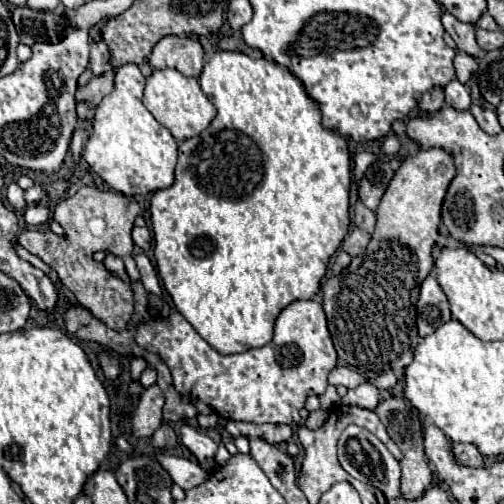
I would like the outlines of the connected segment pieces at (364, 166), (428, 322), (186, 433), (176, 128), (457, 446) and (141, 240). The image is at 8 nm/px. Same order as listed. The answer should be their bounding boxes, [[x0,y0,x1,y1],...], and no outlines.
[[354,152,380,185],[417,275,451,337],[181,425,217,461],[143,69,217,141],[453,443,483,467],[131,227,151,251]]

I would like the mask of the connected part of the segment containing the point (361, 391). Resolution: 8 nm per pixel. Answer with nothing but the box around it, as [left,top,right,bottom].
[341,381,379,409]

